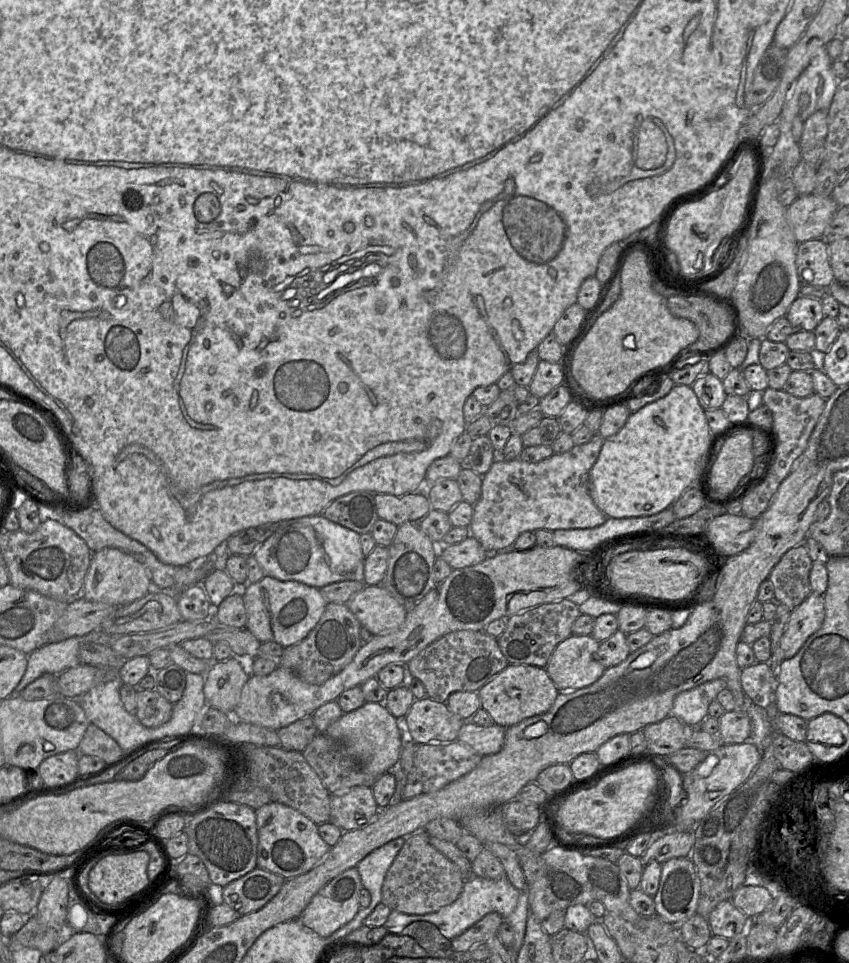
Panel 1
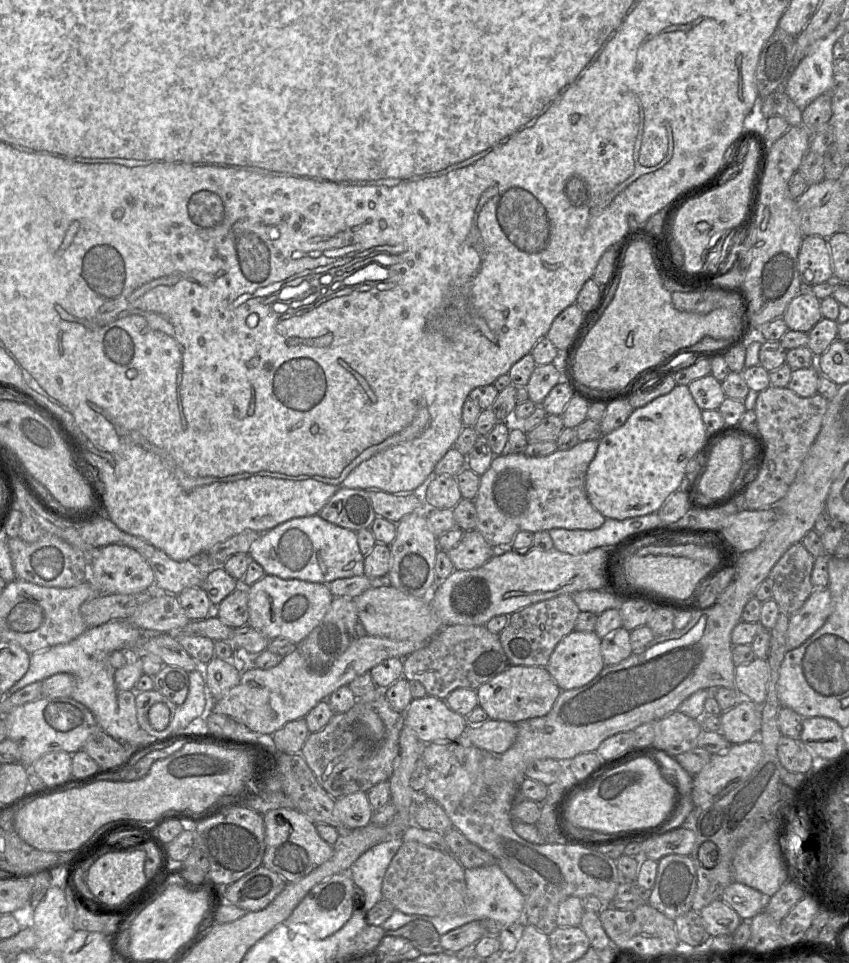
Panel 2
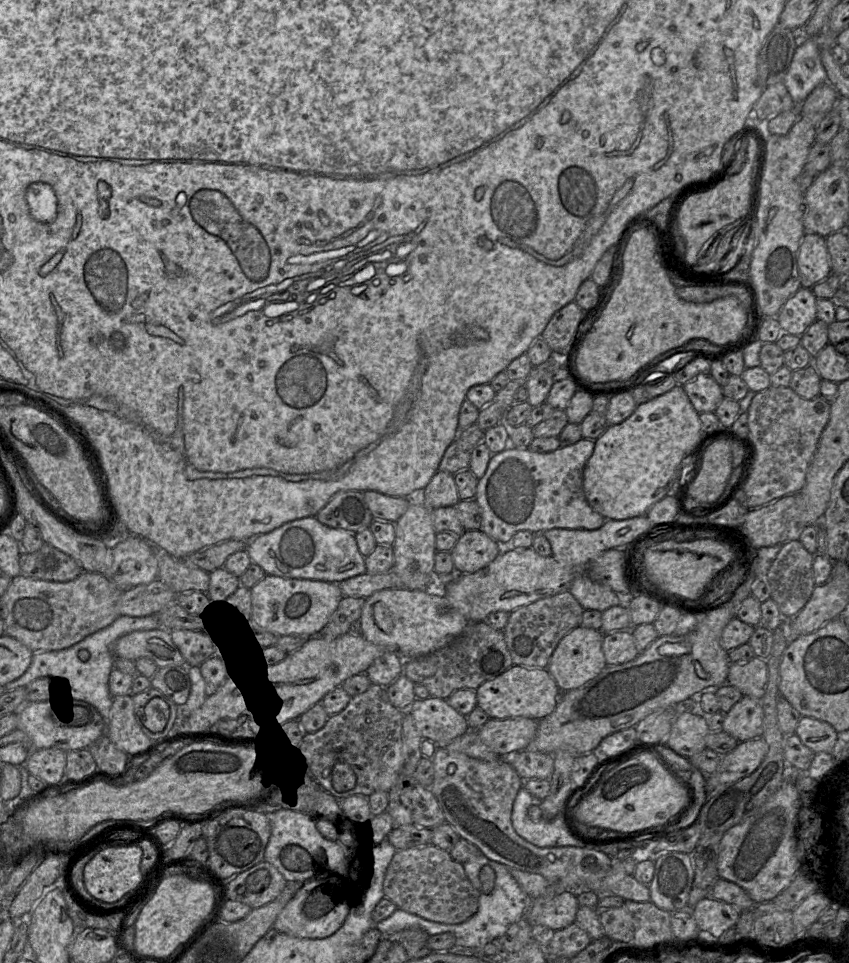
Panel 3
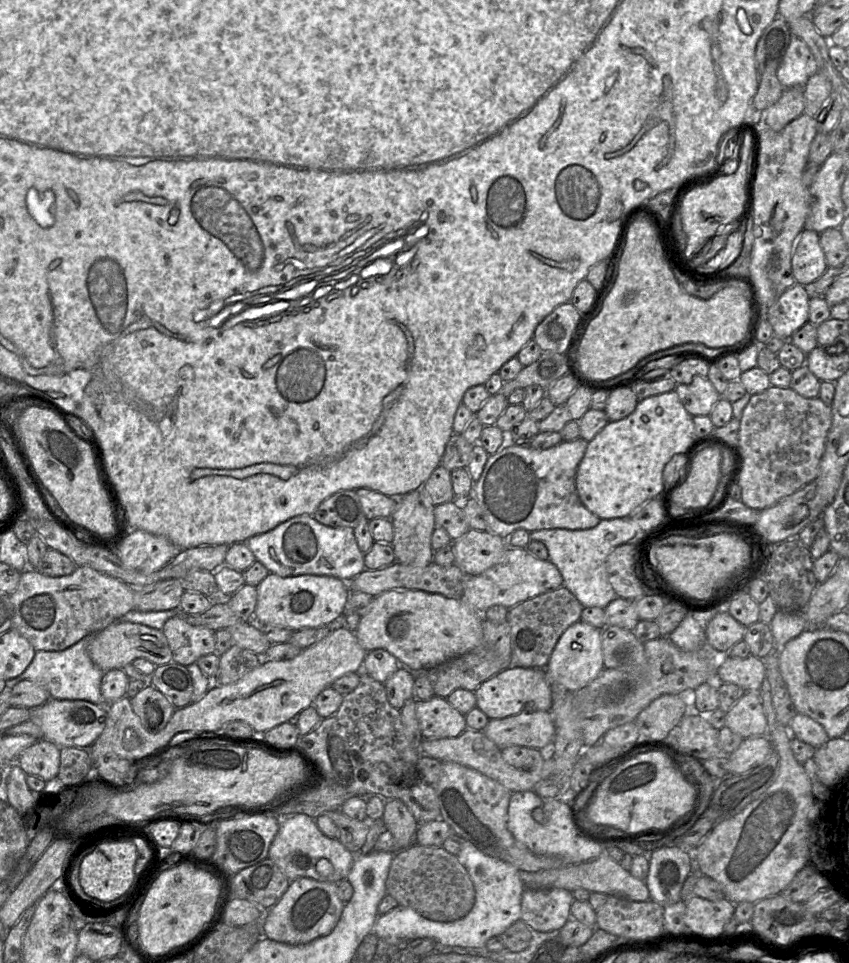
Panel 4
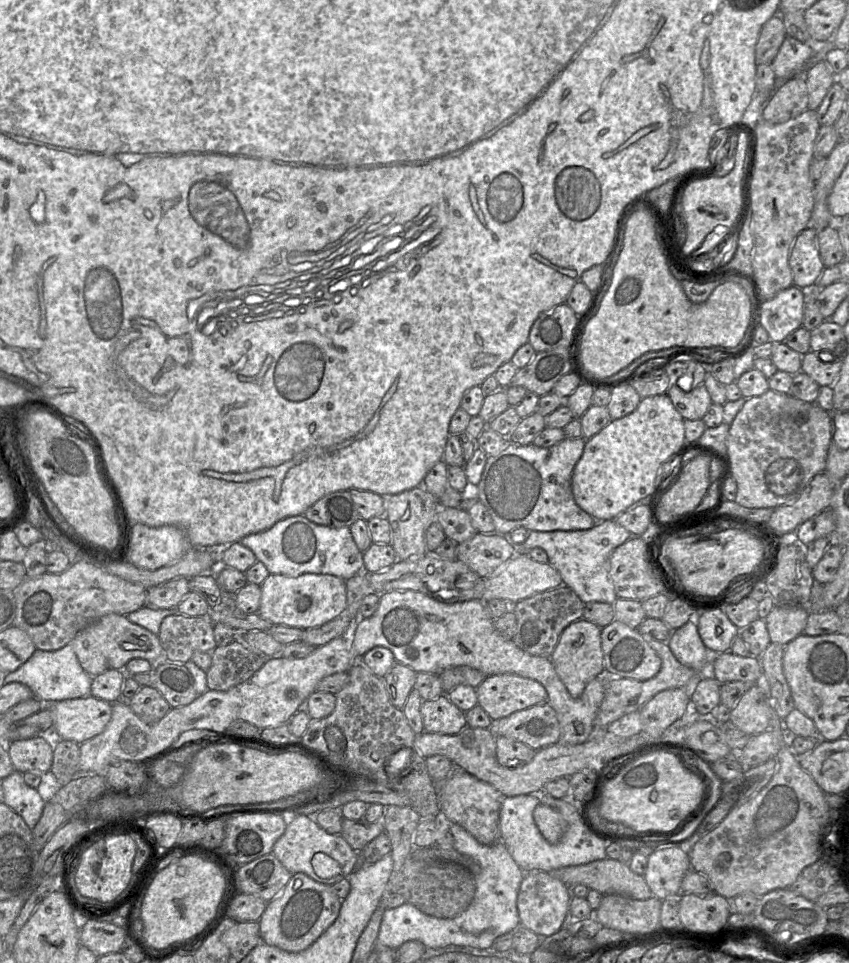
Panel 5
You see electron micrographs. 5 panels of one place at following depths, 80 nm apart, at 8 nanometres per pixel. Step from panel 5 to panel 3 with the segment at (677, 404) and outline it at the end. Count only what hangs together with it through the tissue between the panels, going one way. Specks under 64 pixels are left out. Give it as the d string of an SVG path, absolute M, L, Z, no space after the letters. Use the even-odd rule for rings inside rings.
M698 374L683 389L698 413L714 412L724 398L722 387L711 375Z

